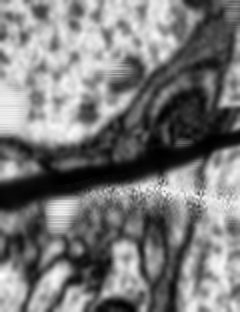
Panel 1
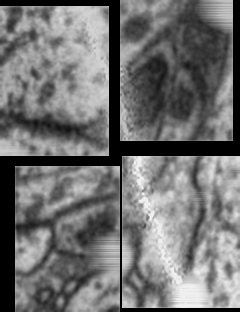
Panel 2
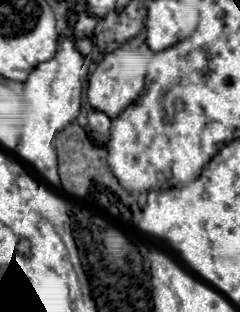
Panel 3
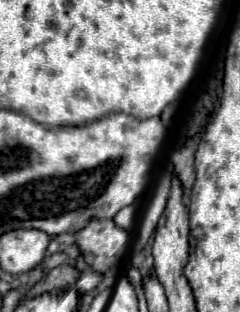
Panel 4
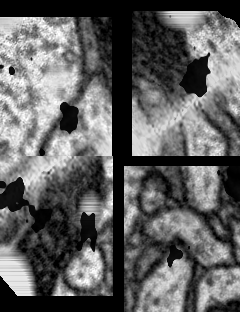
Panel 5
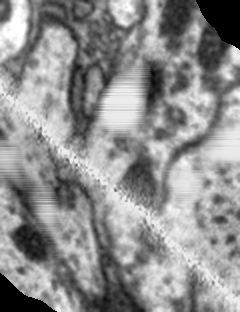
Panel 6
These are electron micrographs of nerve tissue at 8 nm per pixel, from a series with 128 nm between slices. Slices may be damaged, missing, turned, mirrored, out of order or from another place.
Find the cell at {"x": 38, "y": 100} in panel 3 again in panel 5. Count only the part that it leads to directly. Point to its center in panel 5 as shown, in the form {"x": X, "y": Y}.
{"x": 207, "y": 147}

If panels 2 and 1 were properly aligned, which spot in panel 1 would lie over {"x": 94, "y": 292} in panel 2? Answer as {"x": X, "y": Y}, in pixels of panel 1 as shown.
{"x": 94, "y": 254}

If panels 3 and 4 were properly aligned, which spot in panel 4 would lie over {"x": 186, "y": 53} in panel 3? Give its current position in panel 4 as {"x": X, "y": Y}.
{"x": 23, "y": 214}

